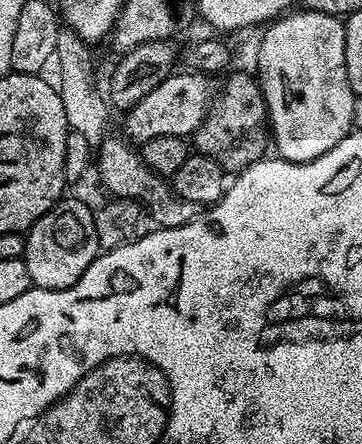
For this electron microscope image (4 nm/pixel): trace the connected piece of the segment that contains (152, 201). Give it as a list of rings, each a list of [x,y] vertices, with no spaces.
[[[109,135],[104,143],[99,145],[100,157],[97,155],[94,160],[94,168],[100,171],[100,180],[104,183],[105,190],[109,192],[108,196],[136,200],[143,204],[152,216],[153,225],[162,228],[186,226],[186,222],[195,219],[198,215],[198,206],[176,195],[171,183],[165,177],[159,176],[127,139],[117,136]]]

